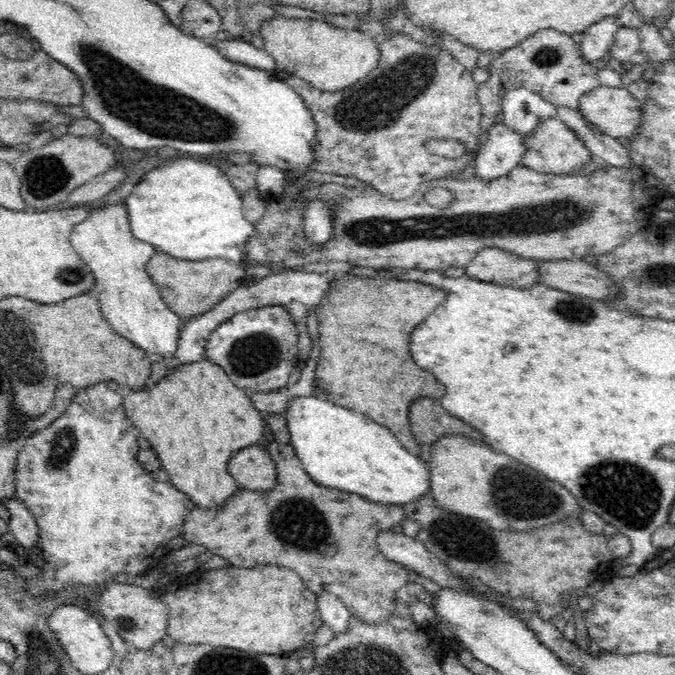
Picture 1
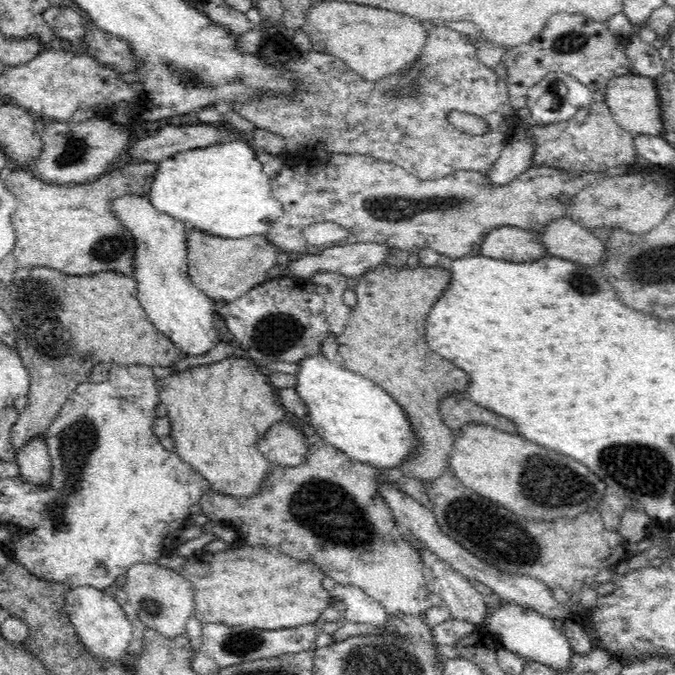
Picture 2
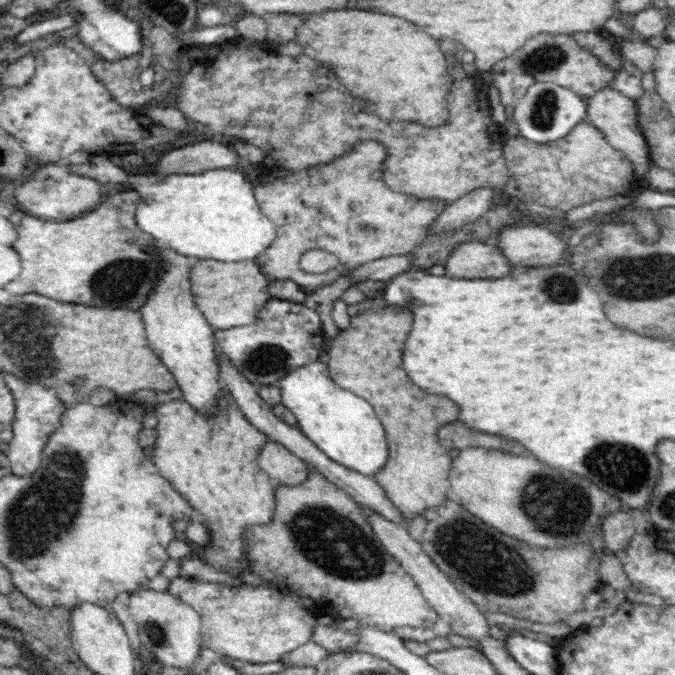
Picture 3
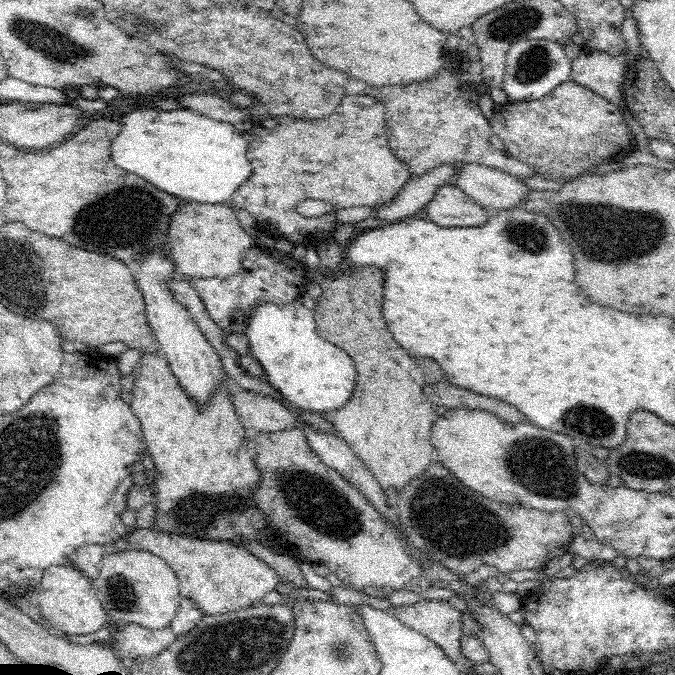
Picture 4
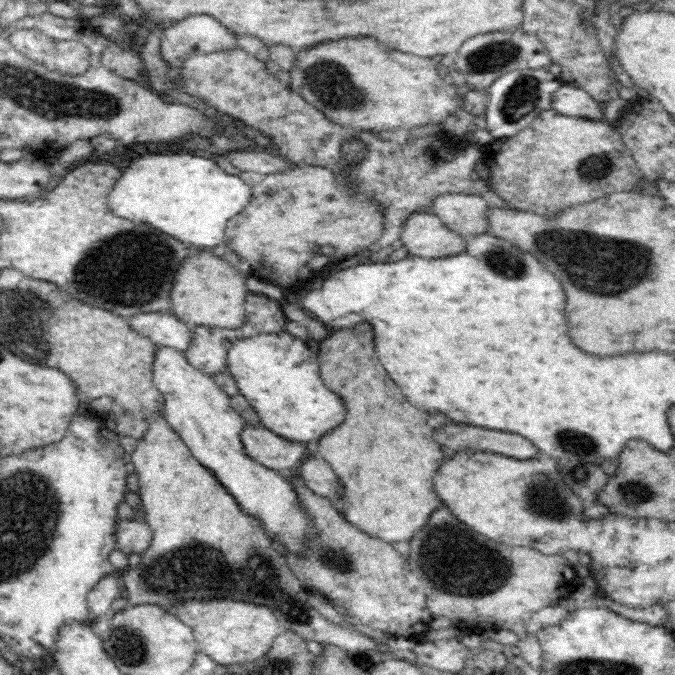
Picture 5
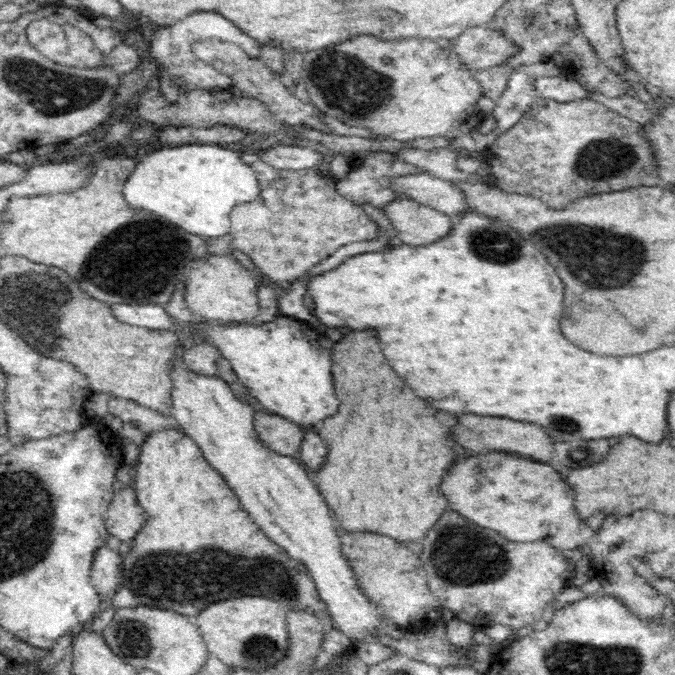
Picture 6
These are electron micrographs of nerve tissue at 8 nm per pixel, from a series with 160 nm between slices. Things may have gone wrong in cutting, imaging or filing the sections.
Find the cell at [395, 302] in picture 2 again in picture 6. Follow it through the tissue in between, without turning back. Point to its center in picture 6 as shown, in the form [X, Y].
[387, 451]

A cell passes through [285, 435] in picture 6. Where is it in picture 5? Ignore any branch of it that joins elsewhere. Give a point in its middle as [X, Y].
[263, 445]

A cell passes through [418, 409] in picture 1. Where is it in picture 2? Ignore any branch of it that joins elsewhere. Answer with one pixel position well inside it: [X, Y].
[456, 411]

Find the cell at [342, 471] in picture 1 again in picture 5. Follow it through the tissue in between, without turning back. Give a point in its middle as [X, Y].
[279, 375]

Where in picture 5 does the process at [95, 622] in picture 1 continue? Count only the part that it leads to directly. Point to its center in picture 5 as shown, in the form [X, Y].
[80, 655]

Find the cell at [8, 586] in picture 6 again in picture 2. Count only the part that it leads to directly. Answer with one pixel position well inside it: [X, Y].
[116, 499]

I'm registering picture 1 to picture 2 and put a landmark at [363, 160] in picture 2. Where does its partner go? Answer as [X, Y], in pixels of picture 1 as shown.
[331, 183]

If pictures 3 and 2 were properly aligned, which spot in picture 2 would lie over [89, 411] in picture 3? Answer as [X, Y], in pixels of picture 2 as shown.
[101, 394]

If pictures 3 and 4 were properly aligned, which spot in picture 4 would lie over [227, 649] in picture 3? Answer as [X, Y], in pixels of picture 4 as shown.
[196, 590]

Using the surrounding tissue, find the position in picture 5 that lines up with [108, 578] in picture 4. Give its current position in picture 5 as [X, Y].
[117, 625]

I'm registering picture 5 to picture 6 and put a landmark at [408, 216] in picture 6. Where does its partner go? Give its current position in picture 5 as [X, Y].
[401, 226]

